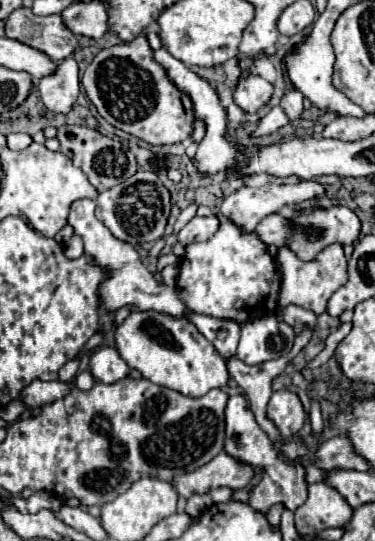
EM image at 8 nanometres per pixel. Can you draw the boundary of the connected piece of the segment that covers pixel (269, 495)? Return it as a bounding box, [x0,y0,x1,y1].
[224,394,306,512]

